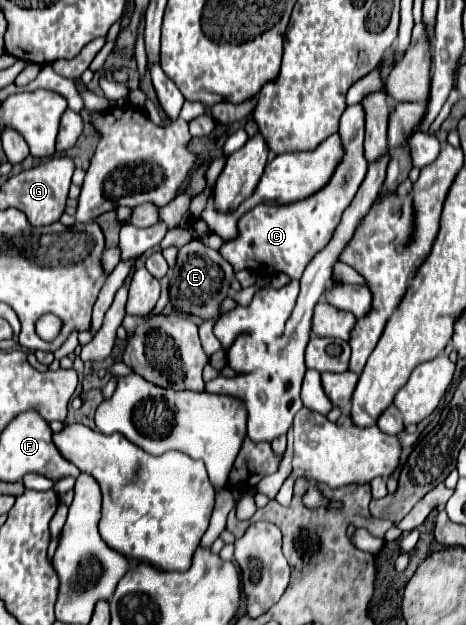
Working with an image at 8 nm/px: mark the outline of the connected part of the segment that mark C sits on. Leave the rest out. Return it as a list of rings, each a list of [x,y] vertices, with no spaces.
[[[360,105],[348,107],[344,111],[344,115],[340,117],[338,133],[342,137],[346,155],[344,155],[342,163],[336,167],[334,177],[322,191],[318,191],[316,195],[312,195],[304,201],[290,203],[290,205],[260,203],[238,221],[240,235],[234,241],[228,241],[226,245],[222,245],[222,249],[220,249],[220,253],[232,263],[234,271],[250,269],[250,271],[256,271],[256,275],[262,275],[262,273],[268,275],[272,269],[276,273],[282,271],[292,279],[300,279],[300,275],[304,273],[310,259],[328,245],[336,225],[340,223],[342,211],[350,205],[360,183],[366,177],[368,163],[362,153],[364,107],[360,107]]]

